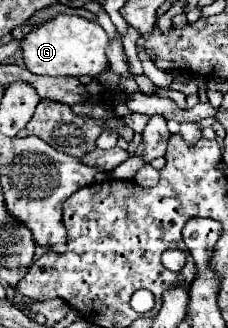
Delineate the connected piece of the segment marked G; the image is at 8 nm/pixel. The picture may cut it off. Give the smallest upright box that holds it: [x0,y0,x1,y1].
[22,16,110,78]

